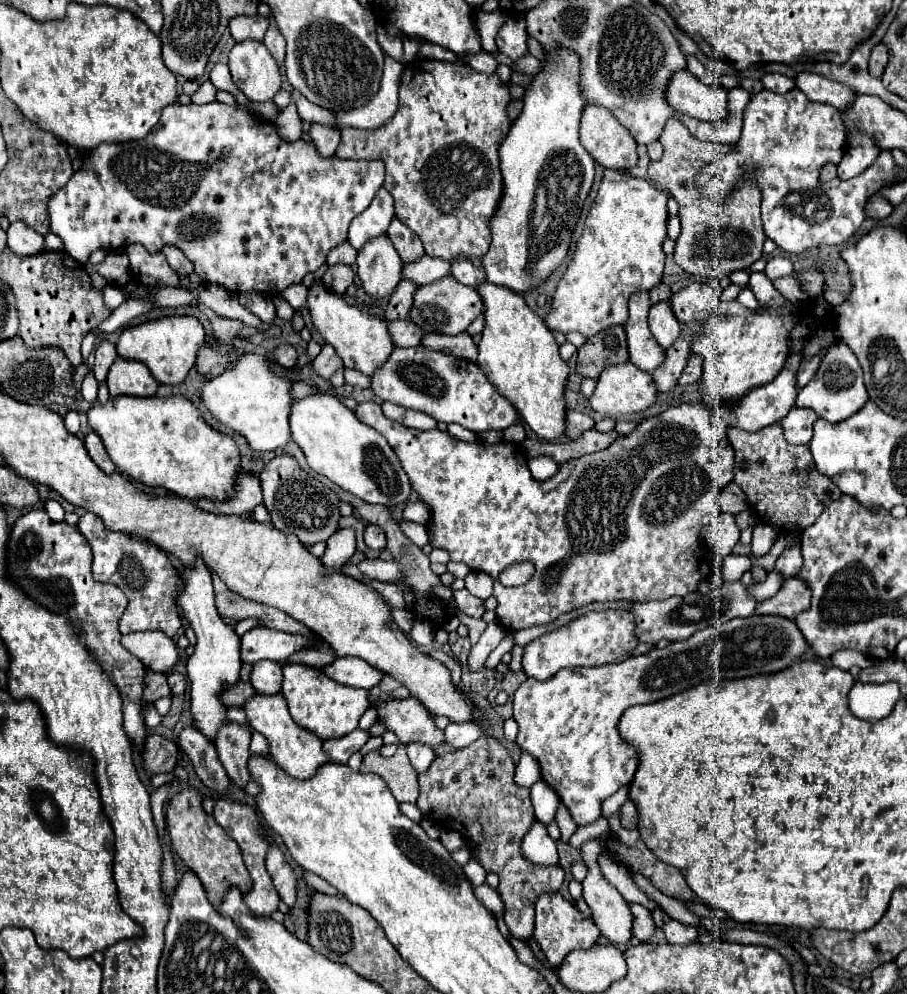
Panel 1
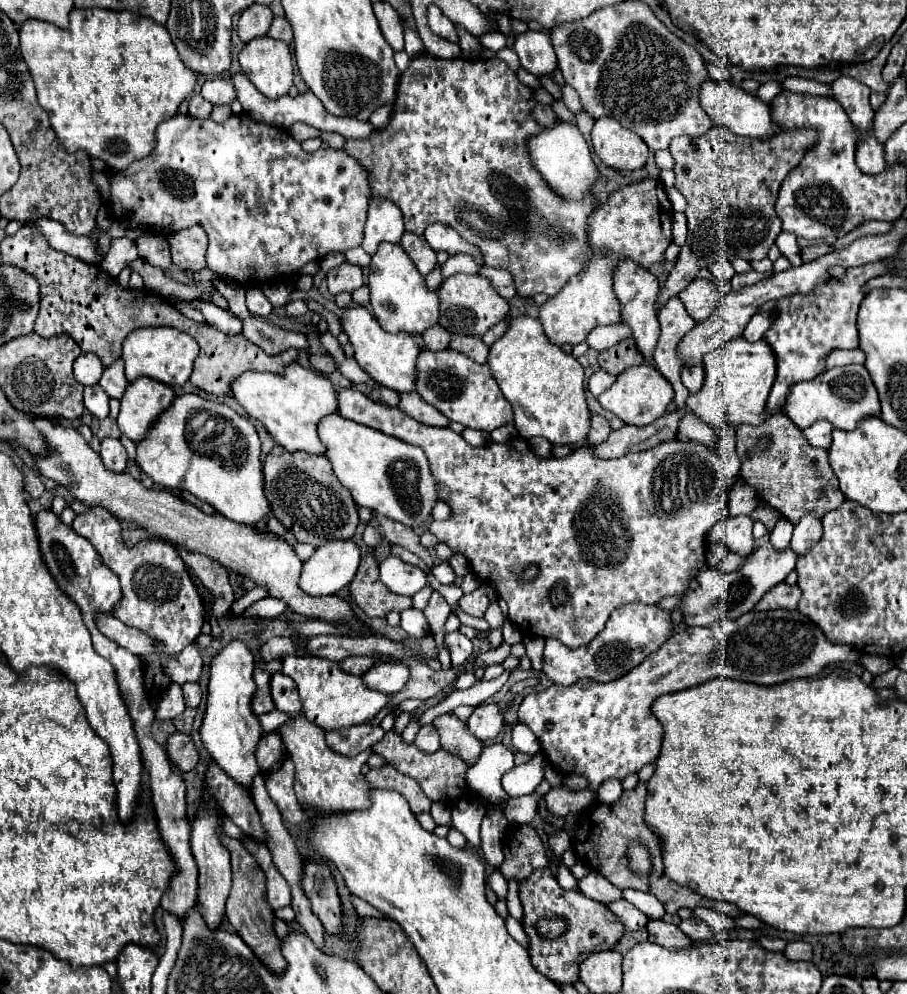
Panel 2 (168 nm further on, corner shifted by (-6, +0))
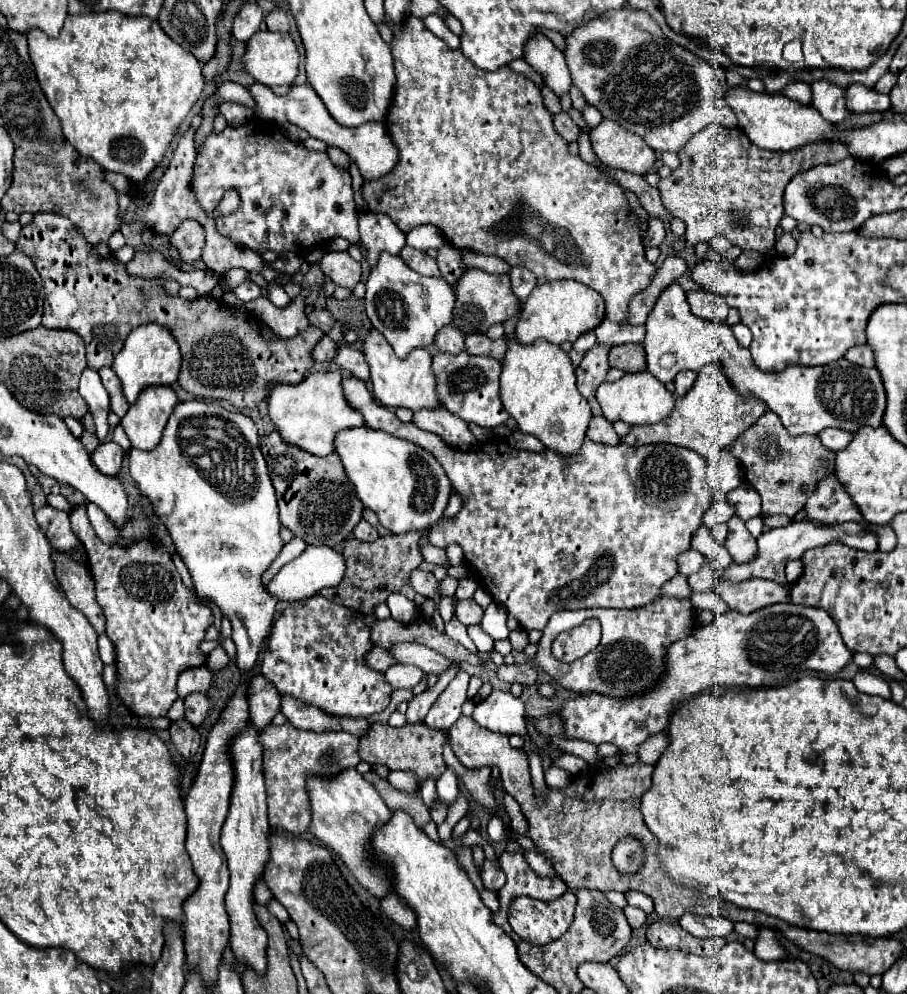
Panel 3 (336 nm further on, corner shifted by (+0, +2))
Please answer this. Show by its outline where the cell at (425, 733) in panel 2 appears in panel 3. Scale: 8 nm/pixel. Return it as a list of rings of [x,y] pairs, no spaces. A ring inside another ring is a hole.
[[[458,671],[452,683],[444,689],[444,693],[434,701],[430,707],[424,723],[436,731],[448,731],[456,719],[462,715],[460,707],[468,699],[466,697],[466,687],[468,687],[470,675],[464,671]]]

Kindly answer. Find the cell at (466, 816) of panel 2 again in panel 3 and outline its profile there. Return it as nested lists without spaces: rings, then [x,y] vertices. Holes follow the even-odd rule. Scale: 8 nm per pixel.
[[[446,771],[446,773],[438,779],[436,789],[438,789],[438,797],[440,797],[440,801],[442,801],[446,807],[450,807],[450,805],[458,799],[458,793],[460,793],[456,775],[454,775],[452,771]]]

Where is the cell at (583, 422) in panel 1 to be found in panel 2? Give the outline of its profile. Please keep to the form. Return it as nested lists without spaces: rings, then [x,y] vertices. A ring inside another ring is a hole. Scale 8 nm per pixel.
[[[592,415],[592,425],[590,425],[590,435],[588,435],[588,443],[590,445],[598,445],[604,443],[608,439],[608,435],[612,433],[608,421],[600,415]]]

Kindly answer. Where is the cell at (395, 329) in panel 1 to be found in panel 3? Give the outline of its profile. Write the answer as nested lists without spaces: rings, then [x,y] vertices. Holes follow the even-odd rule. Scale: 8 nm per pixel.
[[[448,325],[436,333],[434,345],[446,353],[460,353],[460,351],[464,351],[464,335],[456,327]]]

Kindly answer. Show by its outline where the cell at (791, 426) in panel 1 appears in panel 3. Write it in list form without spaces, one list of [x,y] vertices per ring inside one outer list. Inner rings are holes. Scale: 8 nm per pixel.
[[[828,427],[828,429],[820,431],[818,437],[820,437],[822,445],[828,447],[828,449],[832,449],[832,451],[840,451],[840,449],[844,449],[852,441],[852,435],[850,433],[840,431],[840,429],[834,429],[834,427]]]

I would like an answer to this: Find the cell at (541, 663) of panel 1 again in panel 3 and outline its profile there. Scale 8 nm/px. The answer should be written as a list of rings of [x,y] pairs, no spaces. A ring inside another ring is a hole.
[[[658,597],[652,603],[636,609],[580,609],[576,611],[562,610],[554,613],[542,631],[542,639],[538,643],[536,663],[564,689],[570,691],[598,691],[610,697],[626,697],[638,695],[638,691],[646,691],[664,671],[664,649],[672,645],[672,641],[684,639],[690,631],[696,629],[694,609],[690,599],[676,597]],[[596,618],[602,621],[602,639],[594,651],[580,657],[574,663],[560,663],[552,655],[552,641],[561,632],[582,624],[585,620]]]

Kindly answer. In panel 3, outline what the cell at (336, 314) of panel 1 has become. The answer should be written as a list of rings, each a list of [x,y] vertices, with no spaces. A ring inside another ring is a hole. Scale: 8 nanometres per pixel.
[[[370,329],[364,337],[364,357],[370,367],[370,381],[374,397],[386,407],[408,407],[418,411],[422,407],[438,407],[440,401],[436,397],[434,373],[432,373],[432,355],[426,349],[410,351],[406,359],[398,359],[390,347],[390,343],[376,331]]]

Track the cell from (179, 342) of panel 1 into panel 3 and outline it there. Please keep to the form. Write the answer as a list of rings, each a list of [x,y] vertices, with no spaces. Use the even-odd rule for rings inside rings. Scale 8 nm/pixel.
[[[144,323],[128,335],[122,351],[114,357],[112,369],[122,381],[122,389],[128,403],[134,403],[138,397],[138,391],[142,391],[144,387],[172,385],[178,379],[180,365],[182,365],[182,353],[178,343],[174,341],[174,335],[170,335],[170,331],[166,327],[160,327],[158,323],[156,325]]]

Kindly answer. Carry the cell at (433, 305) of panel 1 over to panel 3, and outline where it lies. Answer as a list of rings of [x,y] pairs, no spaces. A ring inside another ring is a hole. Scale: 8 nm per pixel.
[[[468,269],[454,285],[456,303],[452,311],[452,325],[462,333],[486,333],[492,325],[504,323],[520,311],[520,301],[510,291],[508,275],[488,275],[478,269]]]

